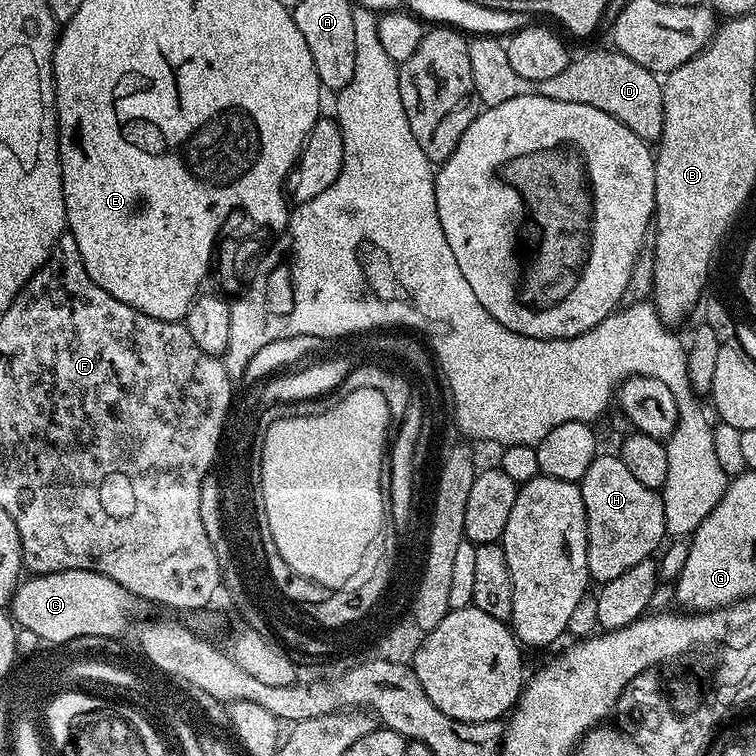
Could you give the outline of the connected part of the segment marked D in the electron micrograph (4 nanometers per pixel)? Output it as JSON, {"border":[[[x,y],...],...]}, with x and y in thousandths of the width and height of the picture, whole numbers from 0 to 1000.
{"border":[[[626,46],[620,52],[619,65],[622,98],[627,98],[627,119],[640,143],[652,143],[664,135],[675,135],[675,130],[709,123],[738,135],[770,135],[775,140],[786,140],[786,146],[807,151],[807,156],[817,156],[817,161],[839,172],[844,183],[858,188],[872,187],[878,160],[878,118],[869,97],[854,87],[844,87],[839,77],[828,77],[828,71],[816,69],[813,62],[803,62],[772,69],[767,79],[753,78],[749,93],[743,93],[743,98],[733,98],[733,103],[702,106],[690,103],[690,98],[684,98],[680,87],[675,87],[675,77],[669,77],[669,62],[657,49]]]}

